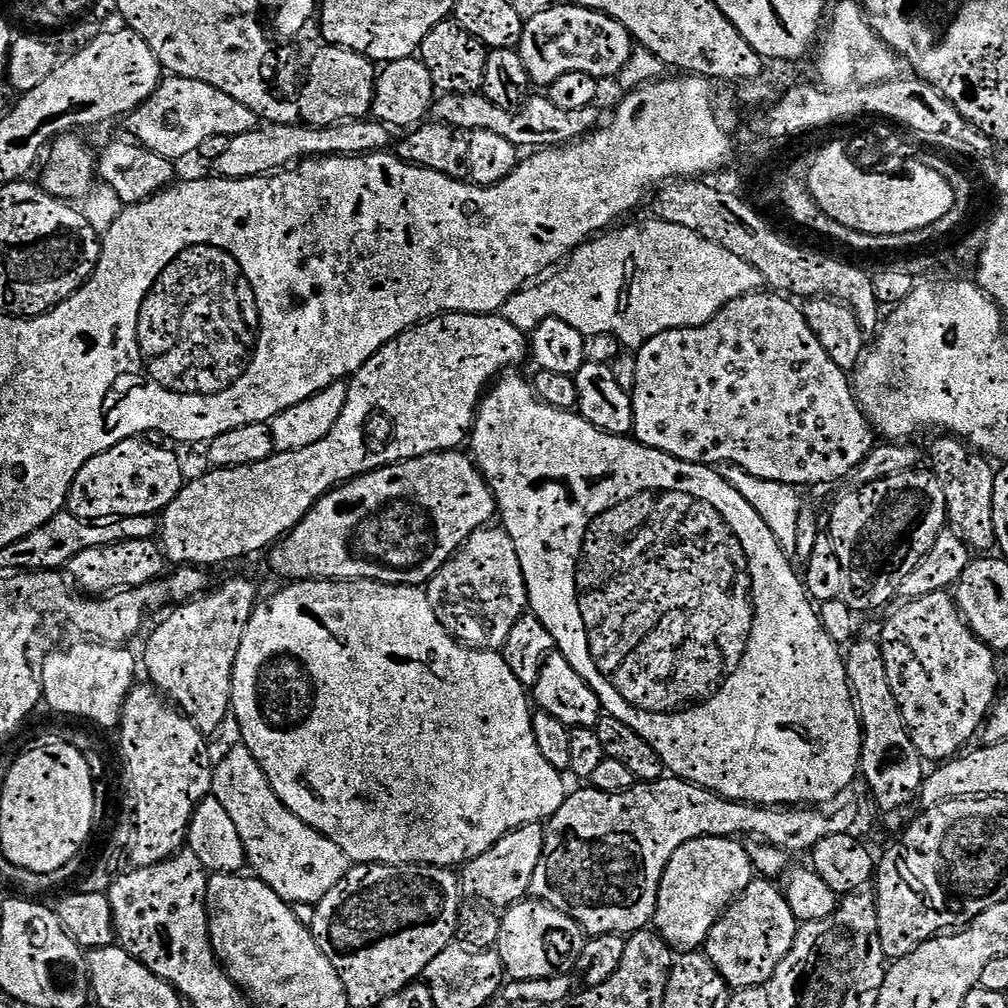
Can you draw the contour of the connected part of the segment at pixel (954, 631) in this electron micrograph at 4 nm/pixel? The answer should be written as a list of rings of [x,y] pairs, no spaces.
[[[928,590],[925,596],[918,600],[912,600],[909,604],[904,604],[888,621],[884,624],[884,629],[878,635],[878,643],[882,650],[882,658],[886,662],[886,678],[890,678],[890,690],[894,690],[894,698],[900,707],[902,718],[908,727],[910,738],[914,742],[914,746],[918,746],[920,755],[924,757],[925,761],[932,762],[947,762],[957,755],[961,750],[967,749],[972,739],[977,739],[978,733],[983,729],[984,722],[987,720],[993,705],[998,700],[998,693],[1000,688],[1000,672],[996,669],[997,653],[991,648],[987,648],[978,637],[972,632],[972,628],[965,622],[964,615],[960,612],[960,607],[957,606],[955,599],[951,595],[948,596],[947,591],[944,590]]]

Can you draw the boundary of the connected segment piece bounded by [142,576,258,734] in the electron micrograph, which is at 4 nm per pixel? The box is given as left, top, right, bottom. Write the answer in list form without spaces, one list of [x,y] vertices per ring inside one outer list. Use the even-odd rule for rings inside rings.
[[[240,576],[237,580],[228,580],[221,588],[215,590],[215,588],[209,593],[205,594],[176,610],[169,620],[164,620],[156,629],[152,632],[152,637],[148,640],[148,645],[144,648],[144,656],[142,652],[142,668],[148,671],[151,687],[155,688],[161,696],[167,698],[179,711],[183,712],[189,720],[195,722],[196,727],[205,734],[211,734],[216,732],[224,724],[224,719],[229,719],[230,709],[232,707],[232,671],[234,670],[234,664],[238,658],[238,650],[242,646],[242,638],[244,637],[244,631],[246,626],[250,622],[252,613],[256,611],[258,607],[258,601],[256,601],[256,588],[247,580],[246,577]]]

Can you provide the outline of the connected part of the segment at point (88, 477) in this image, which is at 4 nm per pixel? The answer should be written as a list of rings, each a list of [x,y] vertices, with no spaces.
[[[137,438],[127,440],[86,462],[82,470],[72,483],[72,489],[68,495],[66,505],[67,511],[73,512],[79,520],[89,522],[112,522],[117,518],[128,518],[124,516],[152,516],[163,513],[164,509],[178,498],[178,494],[183,490],[186,483],[186,475],[180,469],[180,460],[168,448],[159,448],[156,444],[151,444],[151,439]]]

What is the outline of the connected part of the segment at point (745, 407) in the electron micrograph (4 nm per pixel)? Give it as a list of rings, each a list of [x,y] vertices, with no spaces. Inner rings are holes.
[[[772,290],[747,292],[745,296],[730,301],[722,311],[714,314],[714,318],[710,318],[710,322],[706,322],[701,328],[675,328],[658,333],[639,348],[635,353],[634,360],[639,364],[644,364],[644,360],[648,360],[648,364],[652,364],[652,360],[656,360],[656,352],[660,352],[660,348],[684,348],[684,352],[688,352],[688,348],[720,348],[720,352],[724,352],[724,348],[728,348],[728,396],[732,396],[732,400],[740,403],[736,407],[736,420],[741,420],[744,427],[738,435],[732,436],[732,440],[728,440],[728,452],[732,452],[732,456],[727,463],[736,464],[739,468],[745,468],[747,464],[752,464],[752,469],[749,470],[749,474],[752,476],[770,482],[786,482],[797,486],[805,486],[804,484],[826,486],[826,454],[834,454],[834,444],[852,444],[854,430],[874,430],[868,417],[860,409],[860,403],[856,401],[856,393],[850,383],[849,373],[834,366],[834,362],[830,362],[830,354],[826,354],[826,350],[822,350],[822,342],[818,342],[814,330],[810,330],[810,326],[806,322],[803,307],[799,303],[793,302],[787,295],[777,294]],[[756,444],[762,444],[760,456],[736,456],[736,452],[740,452],[740,448],[756,448]]]

